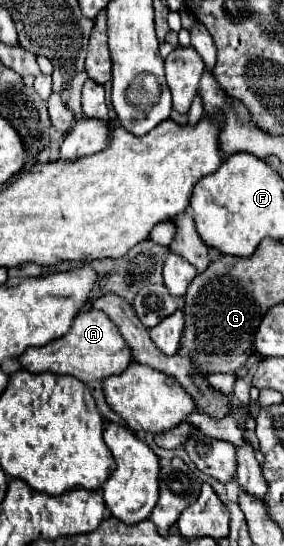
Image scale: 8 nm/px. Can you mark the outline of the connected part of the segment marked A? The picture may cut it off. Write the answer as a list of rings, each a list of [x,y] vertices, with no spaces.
[[[81,310],[71,324],[71,332],[55,342],[49,342],[41,348],[25,350],[23,356],[17,358],[27,372],[55,372],[55,374],[71,374],[81,382],[105,380],[107,376],[121,374],[129,362],[133,360],[131,350],[123,342],[117,326],[111,322],[107,314],[101,310]]]

